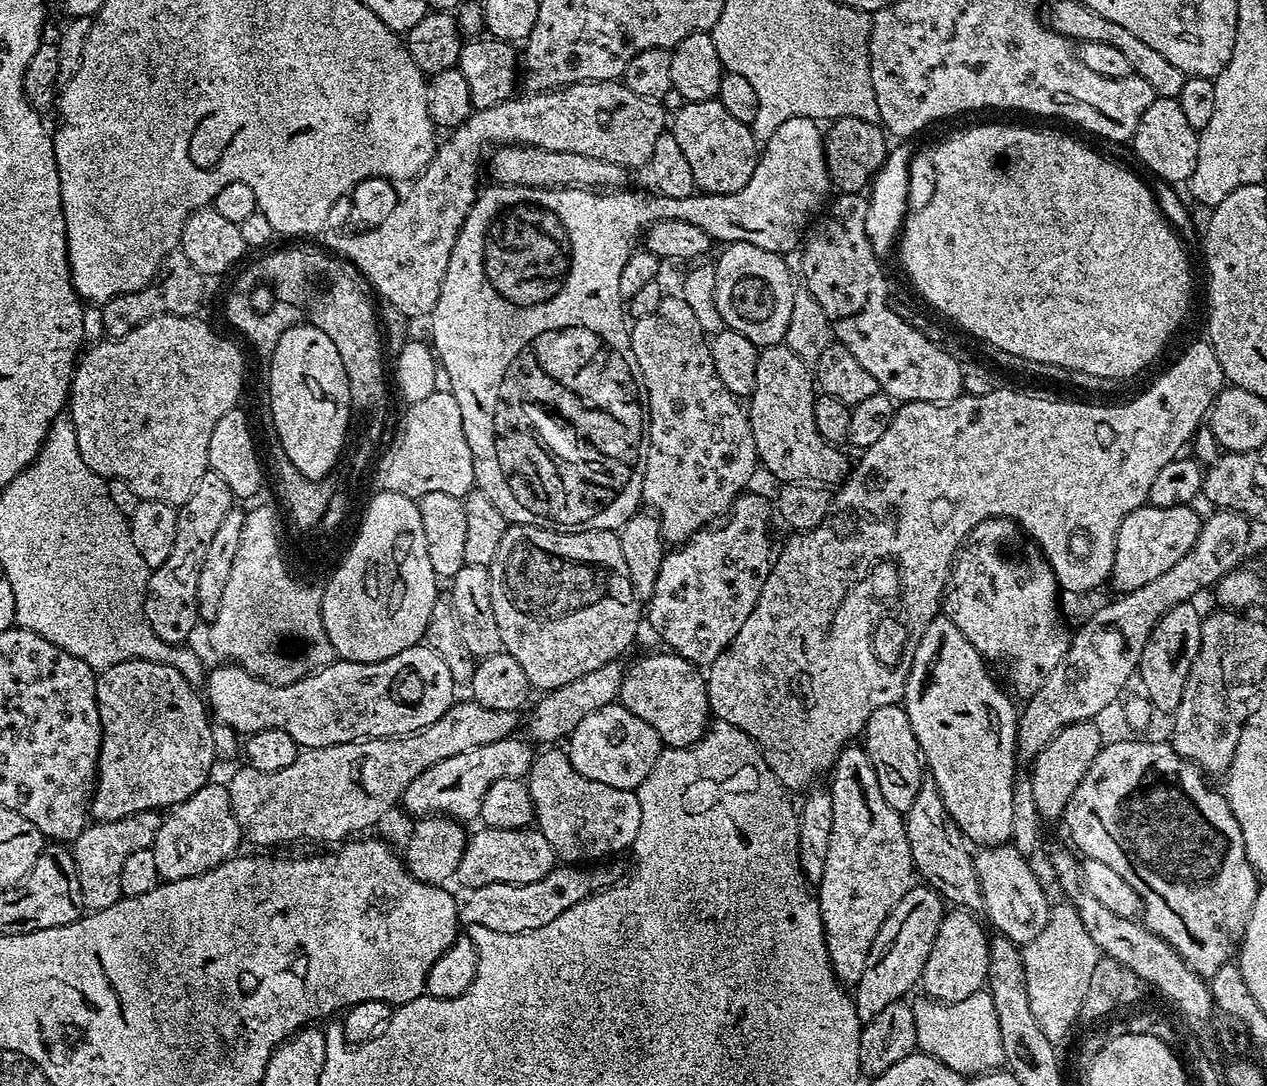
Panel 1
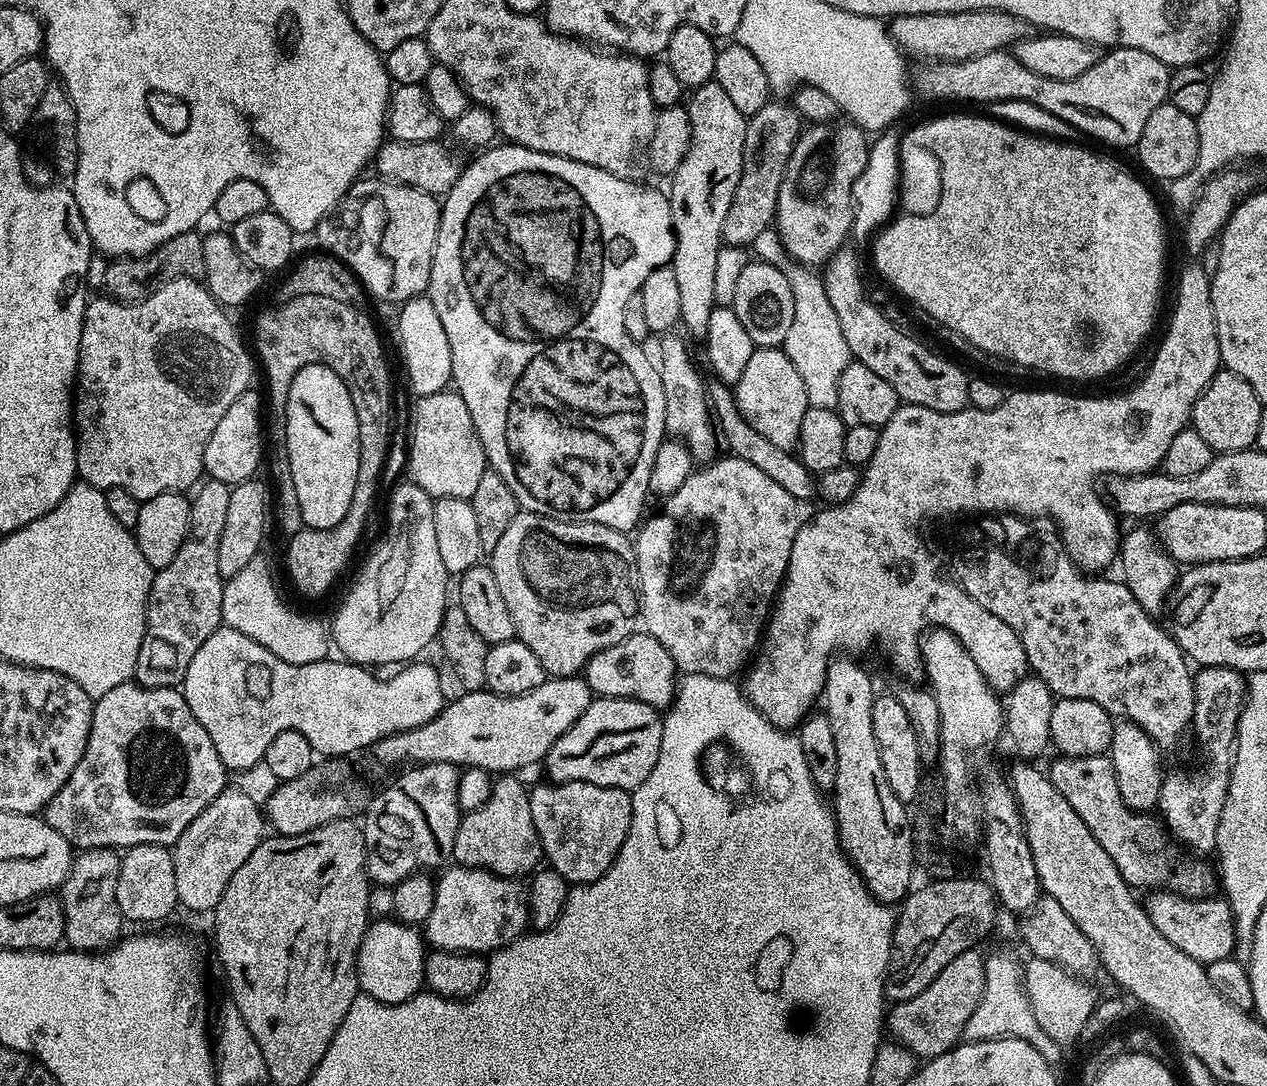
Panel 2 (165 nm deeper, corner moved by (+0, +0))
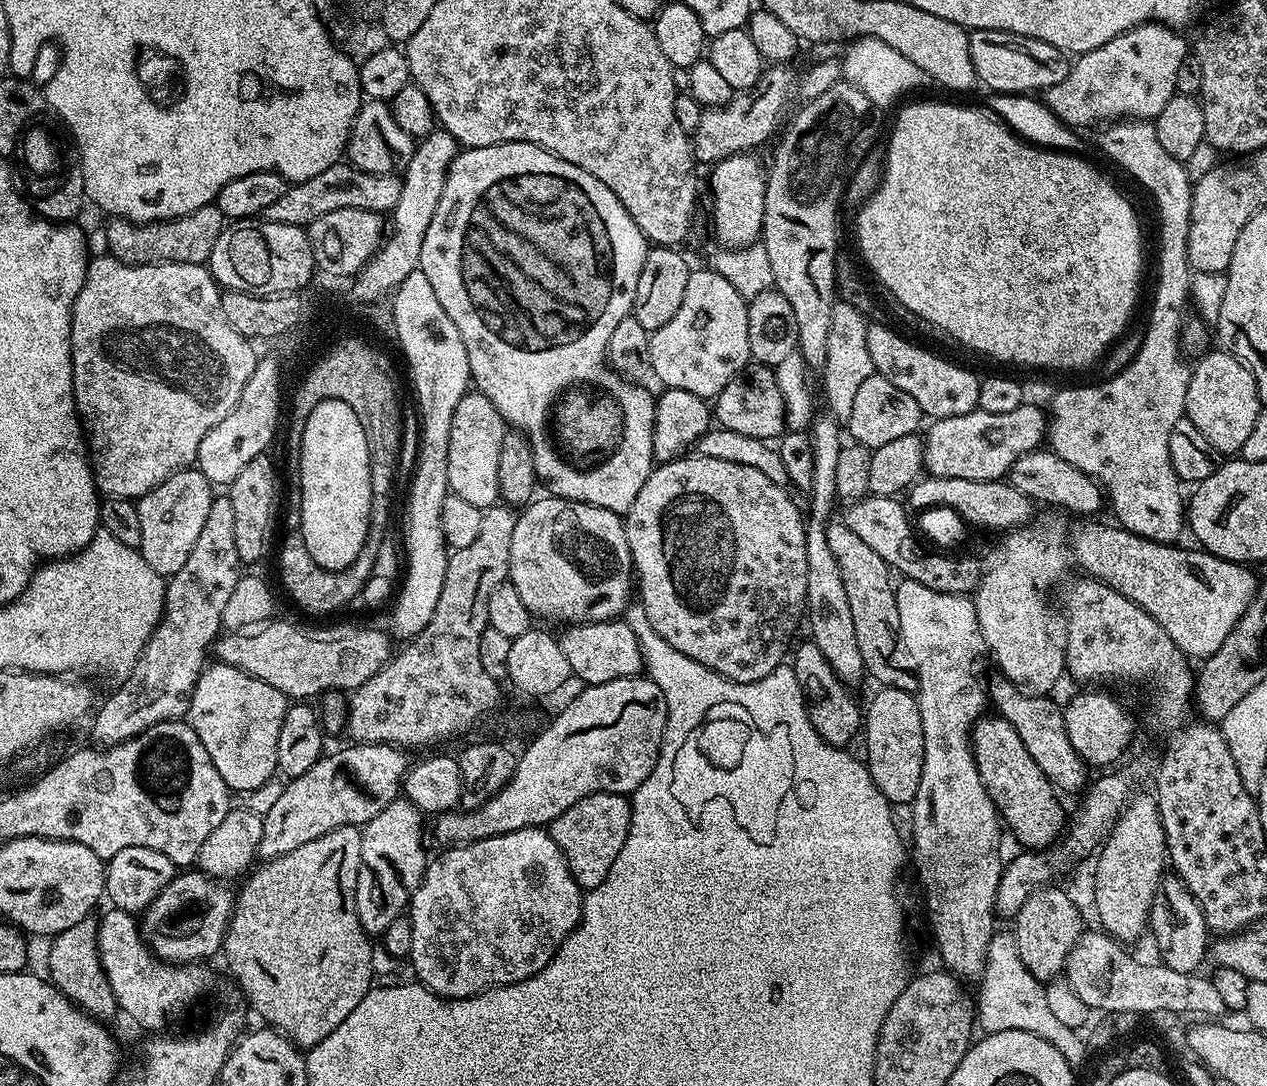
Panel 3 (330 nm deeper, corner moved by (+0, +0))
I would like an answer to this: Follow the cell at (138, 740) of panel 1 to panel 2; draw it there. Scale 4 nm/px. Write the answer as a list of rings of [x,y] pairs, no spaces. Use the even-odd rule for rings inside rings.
[[[125,682],[95,697],[92,706],[90,738],[82,762],[74,766],[74,774],[42,809],[42,819],[54,826],[73,849],[114,848],[127,850],[139,844],[171,846],[214,798],[226,787],[226,769],[220,761],[206,726],[194,718],[183,691],[171,688],[143,688]]]

